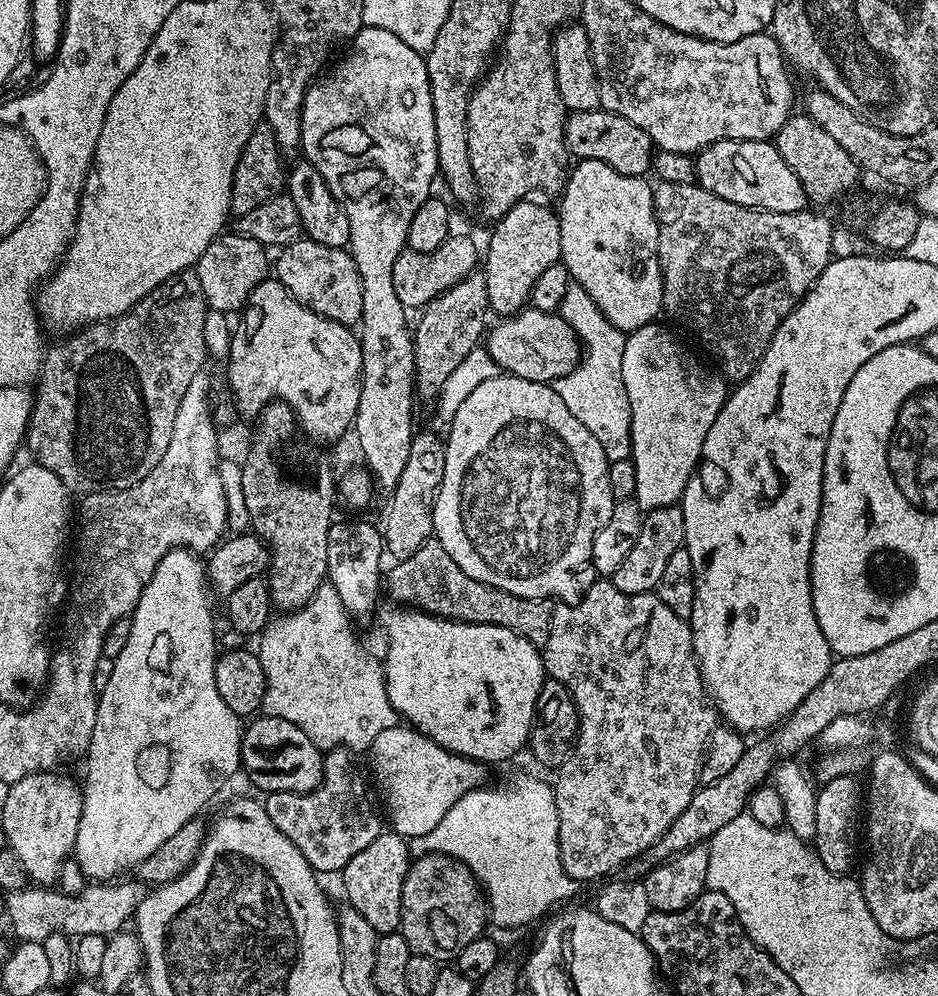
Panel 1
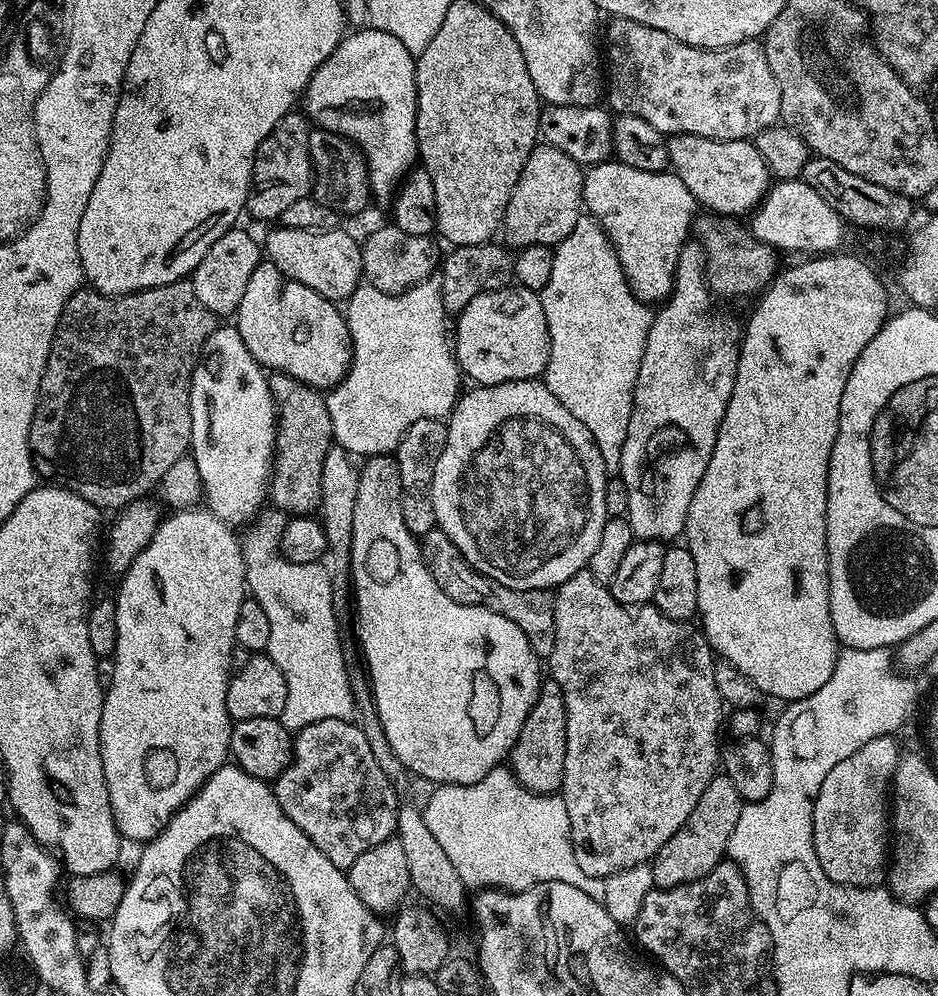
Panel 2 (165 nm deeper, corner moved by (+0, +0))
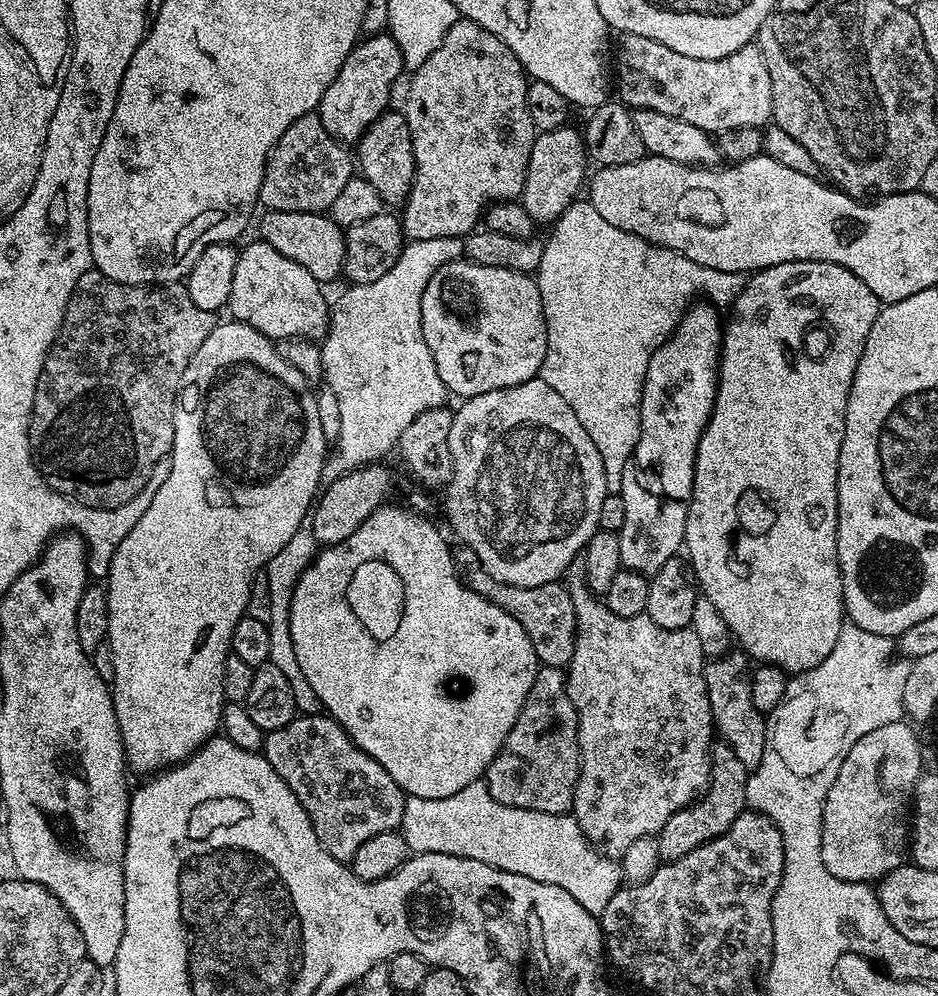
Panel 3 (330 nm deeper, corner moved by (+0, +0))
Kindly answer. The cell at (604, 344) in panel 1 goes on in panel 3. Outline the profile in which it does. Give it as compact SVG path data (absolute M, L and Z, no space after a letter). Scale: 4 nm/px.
M578 198L559 218L551 225L548 240L543 241L544 249L540 264L534 273L534 279L538 286L538 294L542 298L542 310L546 322L546 358L540 367L539 379L550 386L559 396L574 410L578 422L582 422L586 434L590 434L590 442L598 446L598 454L602 454L602 470L606 470L606 486L609 493L619 494L622 490L622 474L626 474L626 466L636 453L636 443L640 437L640 403L642 402L642 388L646 382L646 370L650 366L650 358L656 350L662 347L680 325L680 319L685 312L692 307L697 298L703 298L717 306L731 305L733 300L742 294L744 287L748 285L748 276L742 272L727 272L726 270L710 270L710 266L702 266L690 258L686 258L680 252L669 248L663 248L657 244L651 244L649 240L638 238L638 234L630 234L626 230L618 230L611 222L606 222L598 210L594 210L592 201L587 198Z

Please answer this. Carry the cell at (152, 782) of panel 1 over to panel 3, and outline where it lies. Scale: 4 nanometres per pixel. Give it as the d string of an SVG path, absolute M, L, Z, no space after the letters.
M231 322L232 324L217 323L216 328L210 334L210 338L206 338L206 342L202 342L202 346L198 346L198 354L194 354L194 358L190 362L190 366L186 366L186 374L180 383L180 395L176 397L176 413L174 414L174 442L172 443L172 451L170 459L172 469L166 478L166 482L162 482L162 486L158 486L158 490L154 494L154 499L150 501L150 507L146 509L146 514L142 514L142 518L138 518L138 522L134 522L134 530L130 530L130 534L126 534L126 538L122 538L122 542L118 542L118 550L114 550L114 558L108 567L108 575L106 577L106 591L108 594L108 638L107 644L110 648L110 654L113 655L114 676L110 683L110 691L112 693L112 705L114 706L114 714L118 718L118 726L122 734L122 742L124 743L124 759L127 767L133 773L144 772L143 774L155 774L163 769L171 768L174 764L181 764L188 757L193 756L201 746L212 739L221 731L220 715L224 712L224 687L222 686L222 674L226 666L226 658L232 651L232 635L234 634L234 626L238 626L238 622L249 611L248 599L252 596L252 579L256 575L263 573L268 567L270 558L274 558L274 554L278 554L278 550L282 550L282 546L286 546L286 542L290 542L290 538L294 538L294 534L298 530L298 526L302 526L310 516L314 507L314 501L317 499L318 493L322 488L324 480L324 461L330 455L330 438L326 434L322 434L322 422L318 419L318 402L316 401L316 392L313 385L307 378L298 370L294 370L294 366L290 366L290 362L286 362L286 358L282 358L278 354L275 343L269 340L258 330L254 330L248 324L239 322Z

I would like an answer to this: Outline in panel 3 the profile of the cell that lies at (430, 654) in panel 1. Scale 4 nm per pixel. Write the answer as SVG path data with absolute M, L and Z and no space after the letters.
M385 502L381 504L378 510L374 510L374 514L370 514L370 518L366 518L366 522L362 522L362 526L358 526L358 530L354 530L354 534L350 534L350 538L346 538L337 544L321 547L317 551L316 557L312 559L312 564L300 575L292 591L290 614L288 615L290 618L290 642L294 646L294 658L298 658L298 667L302 669L306 682L310 682L310 690L314 690L314 694L320 699L320 708L331 716L333 720L337 720L346 730L348 737L363 752L370 754L370 758L374 758L374 762L378 762L378 766L382 766L382 770L386 770L386 774L390 774L390 778L394 778L394 782L398 782L398 786L403 790L405 797L450 798L451 796L456 796L458 790L466 790L466 786L477 783L487 773L490 762L494 762L498 750L502 750L502 746L506 742L506 734L510 734L514 722L518 722L518 714L522 710L522 702L526 702L526 694L530 694L530 686L534 686L534 678L542 665L536 659L536 651L532 645L531 638L526 634L526 630L522 630L522 626L518 626L518 622L514 618L510 618L510 614L506 614L506 610L494 606L494 602L479 596L474 589L468 587L460 579L456 564L452 561L453 549L451 547L448 548L443 534L426 517L419 516L418 513L411 512L408 508L399 508L398 505L392 503Z

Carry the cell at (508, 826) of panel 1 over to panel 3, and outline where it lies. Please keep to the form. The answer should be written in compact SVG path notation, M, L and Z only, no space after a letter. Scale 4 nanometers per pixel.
M484 782L466 786L466 790L458 790L458 794L450 798L407 797L404 801L404 813L399 831L404 841L408 843L409 853L437 852L438 854L465 856L474 858L478 862L486 862L510 874L522 874L538 882L550 882L554 886L562 886L566 894L571 894L590 915L597 918L602 914L602 910L606 910L610 898L614 898L614 894L622 886L619 863L613 857L604 855L599 848L592 847L586 834L582 834L575 816L546 814L506 806L492 797L487 783Z

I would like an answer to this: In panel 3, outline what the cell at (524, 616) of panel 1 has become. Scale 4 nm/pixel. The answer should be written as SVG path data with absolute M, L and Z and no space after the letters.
M463 546L453 551L452 561L456 564L460 579L468 587L474 589L482 598L494 602L494 606L506 610L506 614L510 614L510 618L514 618L518 626L526 630L536 651L536 659L543 667L567 669L570 658L574 654L576 642L576 615L574 602L570 602L570 594L563 583L557 582L531 588L498 582L498 578L494 578L484 569L478 554L474 554L474 550Z

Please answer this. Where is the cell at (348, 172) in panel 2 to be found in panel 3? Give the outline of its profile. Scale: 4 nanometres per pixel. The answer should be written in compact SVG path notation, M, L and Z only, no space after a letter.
M380 30L377 36L367 36L352 47L346 62L342 62L342 70L338 70L334 82L326 86L326 94L322 94L318 109L322 126L348 146L355 145L364 131L389 107L392 87L400 72L405 71L402 50L387 31Z

